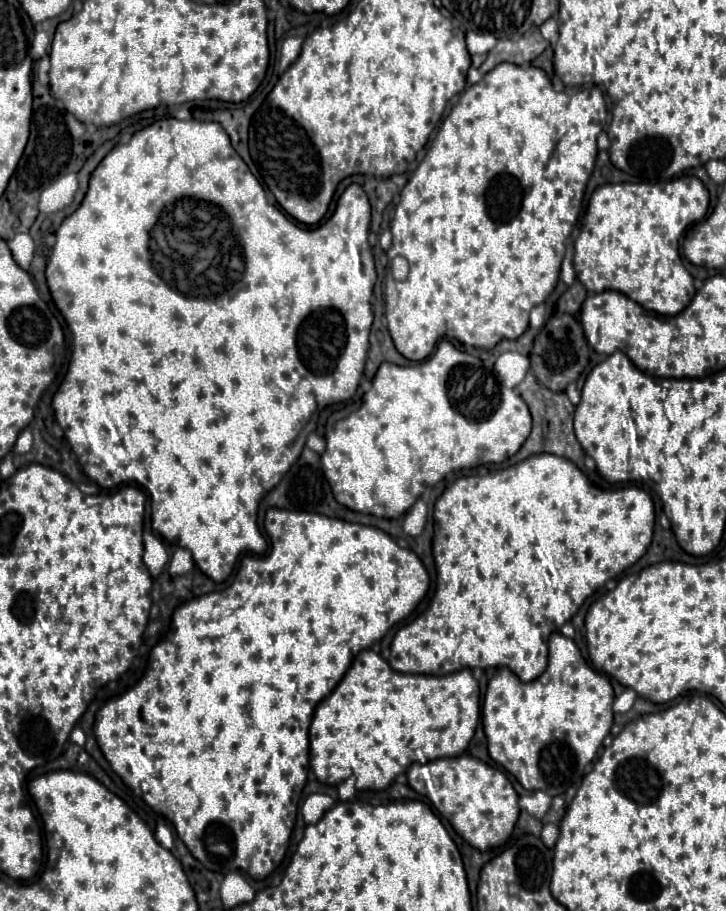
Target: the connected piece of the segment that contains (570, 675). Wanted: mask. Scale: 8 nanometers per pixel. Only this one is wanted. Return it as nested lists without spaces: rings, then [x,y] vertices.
[[[554,633],[548,641],[548,649],[550,657],[546,671],[530,683],[522,683],[506,667],[498,669],[496,677],[488,683],[482,707],[482,725],[488,741],[488,753],[498,765],[502,765],[508,773],[512,773],[524,789],[544,791],[550,797],[558,797],[572,785],[580,787],[582,777],[588,771],[588,765],[594,761],[598,749],[608,737],[610,727],[614,723],[612,713],[614,689],[606,675],[594,671],[584,661],[580,649],[574,645],[572,639],[564,637],[562,633]]]

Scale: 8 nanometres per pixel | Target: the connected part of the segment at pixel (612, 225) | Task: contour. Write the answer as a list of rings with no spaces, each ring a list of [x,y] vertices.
[[[684,175],[666,183],[618,183],[598,187],[588,203],[580,235],[574,245],[574,271],[578,281],[592,293],[618,291],[650,313],[674,317],[684,311],[696,289],[680,259],[680,239],[708,213],[708,191],[694,175]]]

